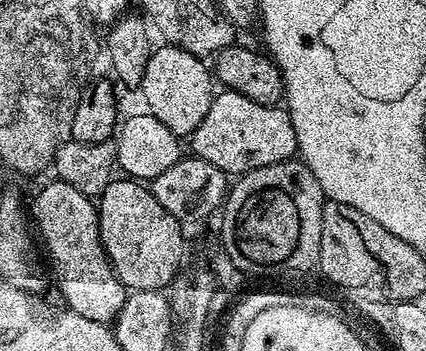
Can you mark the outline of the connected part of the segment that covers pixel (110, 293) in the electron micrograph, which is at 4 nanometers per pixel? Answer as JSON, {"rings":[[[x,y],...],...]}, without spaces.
{"rings":[[[52,180],[35,194],[34,205],[29,205],[28,212],[41,243],[42,240],[46,243],[58,288],[66,299],[65,307],[84,318],[92,318],[92,322],[109,325],[120,314],[128,289],[122,285],[106,256],[95,201],[66,181]]]}

